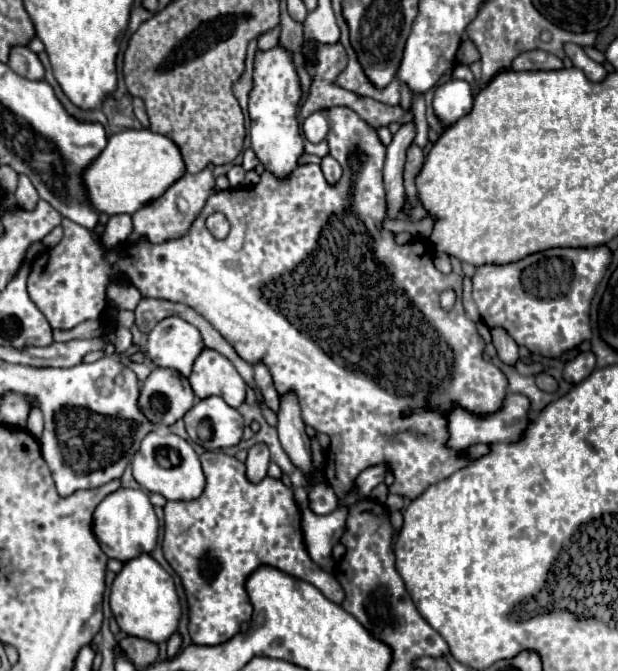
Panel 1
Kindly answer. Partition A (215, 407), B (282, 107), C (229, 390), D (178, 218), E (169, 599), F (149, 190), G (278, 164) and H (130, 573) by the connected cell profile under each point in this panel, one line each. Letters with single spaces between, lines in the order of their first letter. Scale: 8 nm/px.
A
B G
C
D
E H
F

